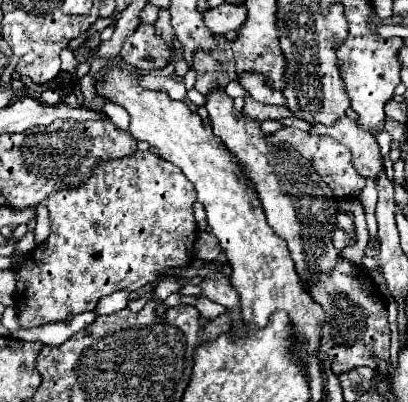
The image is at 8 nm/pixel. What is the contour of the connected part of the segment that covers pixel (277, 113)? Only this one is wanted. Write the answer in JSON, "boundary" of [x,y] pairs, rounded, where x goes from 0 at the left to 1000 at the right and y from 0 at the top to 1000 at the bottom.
{"boundary":[[[615,241],[600,246],[600,266],[596,266],[596,281],[620,296],[620,301],[654,301],[654,296],[694,296],[694,291],[708,291],[713,281],[699,271],[699,266],[669,266],[669,261],[640,261],[630,251],[620,251]]]}

